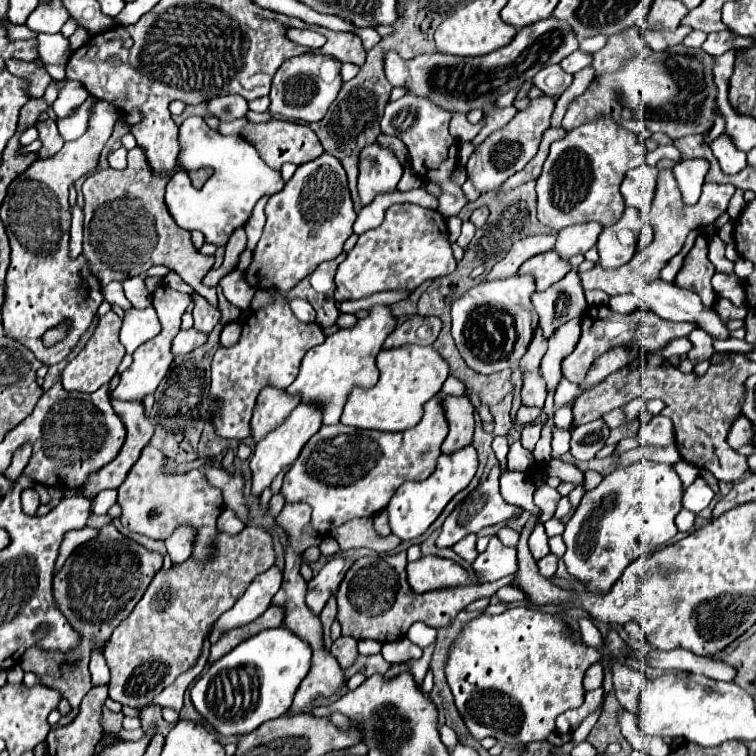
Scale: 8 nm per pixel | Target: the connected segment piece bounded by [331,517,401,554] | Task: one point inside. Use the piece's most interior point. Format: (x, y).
(359, 533)

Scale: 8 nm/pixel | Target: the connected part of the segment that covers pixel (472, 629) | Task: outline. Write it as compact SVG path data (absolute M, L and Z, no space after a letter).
M517 606L499 616L481 614L467 622L461 636L455 640L455 646L451 646L445 674L455 696L455 706L473 738L483 740L487 736L495 736L507 744L529 744L545 740L555 730L555 718L559 714L583 704L583 674L599 658L601 652L597 648L575 644L565 636L565 622L559 622L551 614Z

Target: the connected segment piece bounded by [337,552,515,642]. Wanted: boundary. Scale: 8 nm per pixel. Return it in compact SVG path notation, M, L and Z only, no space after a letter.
M399 552L398 554L385 554L385 556L365 556L365 558L359 558L345 574L339 590L337 590L337 606L339 606L339 622L341 622L341 628L343 628L343 634L345 636L353 636L357 634L355 640L367 640L363 636L367 634L375 634L375 638L369 638L369 640L377 640L377 642L393 642L393 640L399 640L407 634L409 626L413 622L425 622L433 628L443 628L443 626L449 626L451 620L461 612L465 610L471 602L479 600L479 598L491 598L499 588L510 584L515 574L506 576L493 584L481 584L481 586L469 586L469 588L447 588L447 590L435 590L435 592L427 592L427 594L415 594L407 582L407 555L406 552Z

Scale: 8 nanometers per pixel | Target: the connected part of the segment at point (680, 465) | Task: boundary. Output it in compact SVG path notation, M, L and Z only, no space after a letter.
M677 462L673 464L673 470L679 474L679 478L683 480L683 486L687 488L691 484L691 480L695 480L695 476L699 474L699 468L693 466L693 464L687 464L687 462Z

